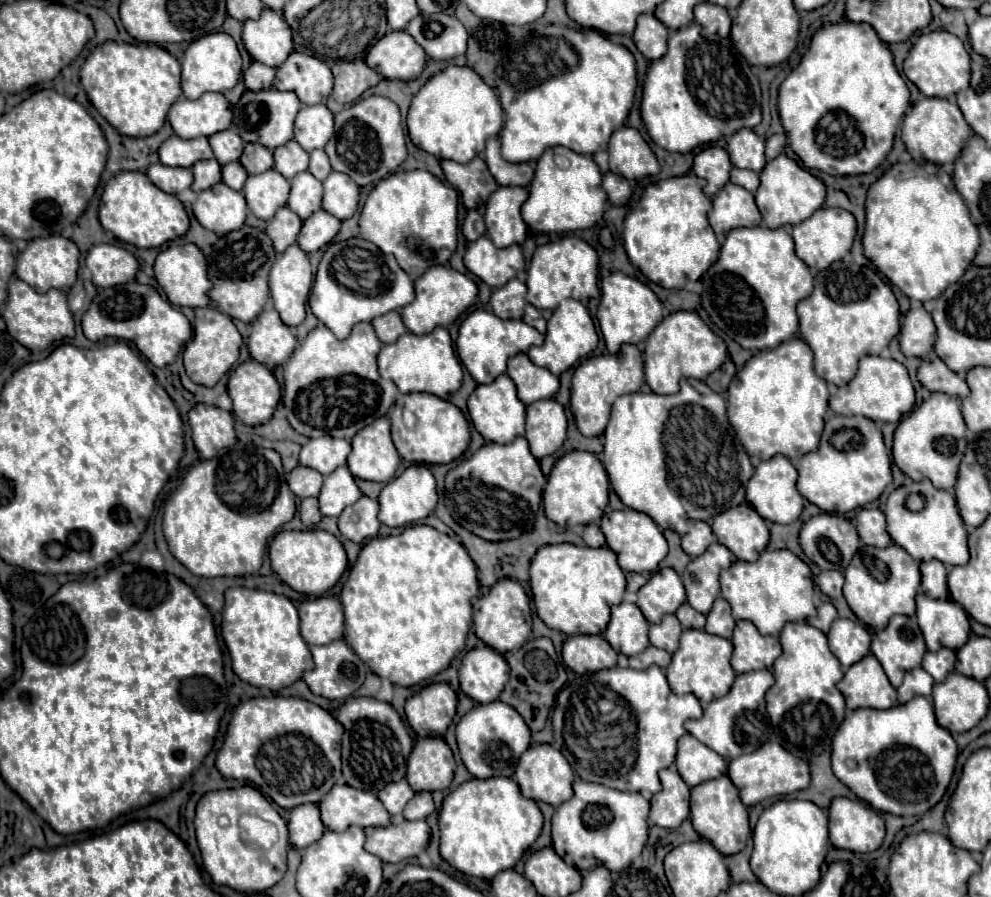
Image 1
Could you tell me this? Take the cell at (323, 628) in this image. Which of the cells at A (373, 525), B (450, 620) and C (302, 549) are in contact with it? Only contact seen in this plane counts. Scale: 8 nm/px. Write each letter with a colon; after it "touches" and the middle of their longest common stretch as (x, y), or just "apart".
A: apart
B: touches (343, 615)
C: touches (317, 596)

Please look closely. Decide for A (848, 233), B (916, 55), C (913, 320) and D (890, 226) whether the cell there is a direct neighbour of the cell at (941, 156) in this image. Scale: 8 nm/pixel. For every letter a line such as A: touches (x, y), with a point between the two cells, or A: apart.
A: apart
B: touches (938, 97)
C: apart
D: touches (928, 161)

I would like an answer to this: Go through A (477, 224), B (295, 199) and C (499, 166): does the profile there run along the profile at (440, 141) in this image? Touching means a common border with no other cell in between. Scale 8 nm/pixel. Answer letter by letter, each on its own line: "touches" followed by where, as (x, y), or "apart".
A: apart
B: apart
C: touches (486, 142)

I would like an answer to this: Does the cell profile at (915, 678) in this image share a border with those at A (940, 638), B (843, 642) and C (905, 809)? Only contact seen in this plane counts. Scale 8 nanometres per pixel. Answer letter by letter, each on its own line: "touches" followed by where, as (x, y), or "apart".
A: apart
B: apart
C: touches (913, 697)

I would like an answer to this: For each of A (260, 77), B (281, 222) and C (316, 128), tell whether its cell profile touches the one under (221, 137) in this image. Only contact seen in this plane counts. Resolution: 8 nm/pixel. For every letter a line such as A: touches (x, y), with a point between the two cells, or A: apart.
A: apart
B: apart
C: apart

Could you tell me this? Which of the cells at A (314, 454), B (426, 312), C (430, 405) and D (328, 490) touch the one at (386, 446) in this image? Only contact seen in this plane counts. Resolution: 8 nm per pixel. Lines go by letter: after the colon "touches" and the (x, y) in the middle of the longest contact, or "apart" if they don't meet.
A: touches (349, 453)
B: apart
C: touches (392, 438)
D: touches (350, 471)

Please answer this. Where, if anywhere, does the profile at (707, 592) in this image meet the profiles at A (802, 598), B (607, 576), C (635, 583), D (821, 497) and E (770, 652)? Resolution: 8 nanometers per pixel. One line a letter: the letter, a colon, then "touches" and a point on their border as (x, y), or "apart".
A: touches (719, 575)
B: apart
C: apart
D: apart
E: apart

